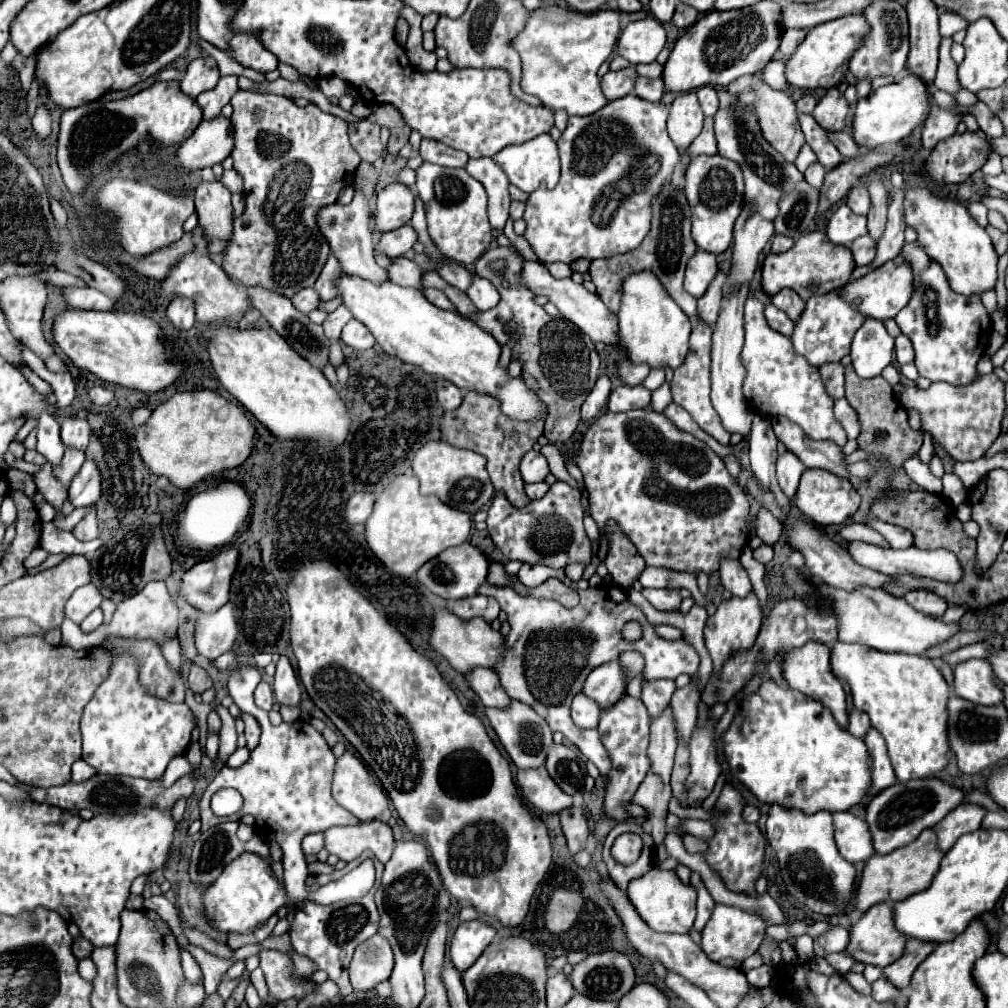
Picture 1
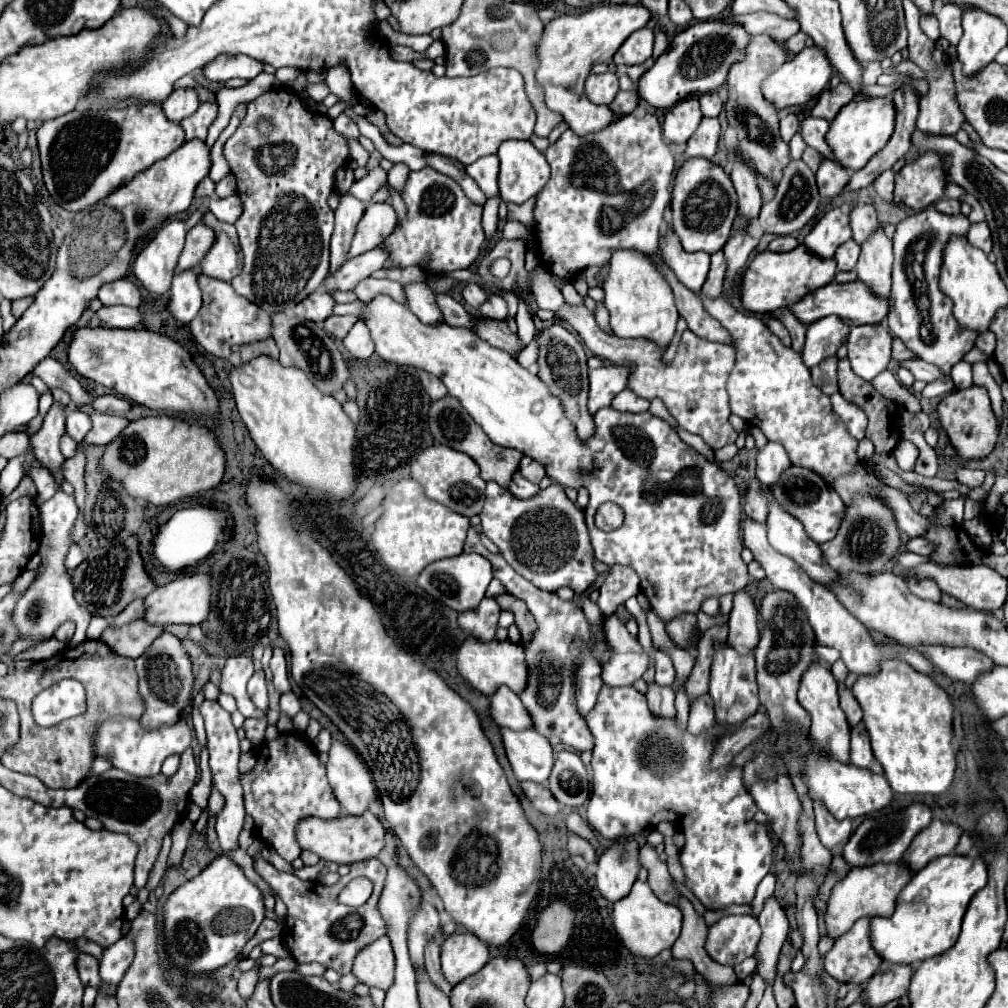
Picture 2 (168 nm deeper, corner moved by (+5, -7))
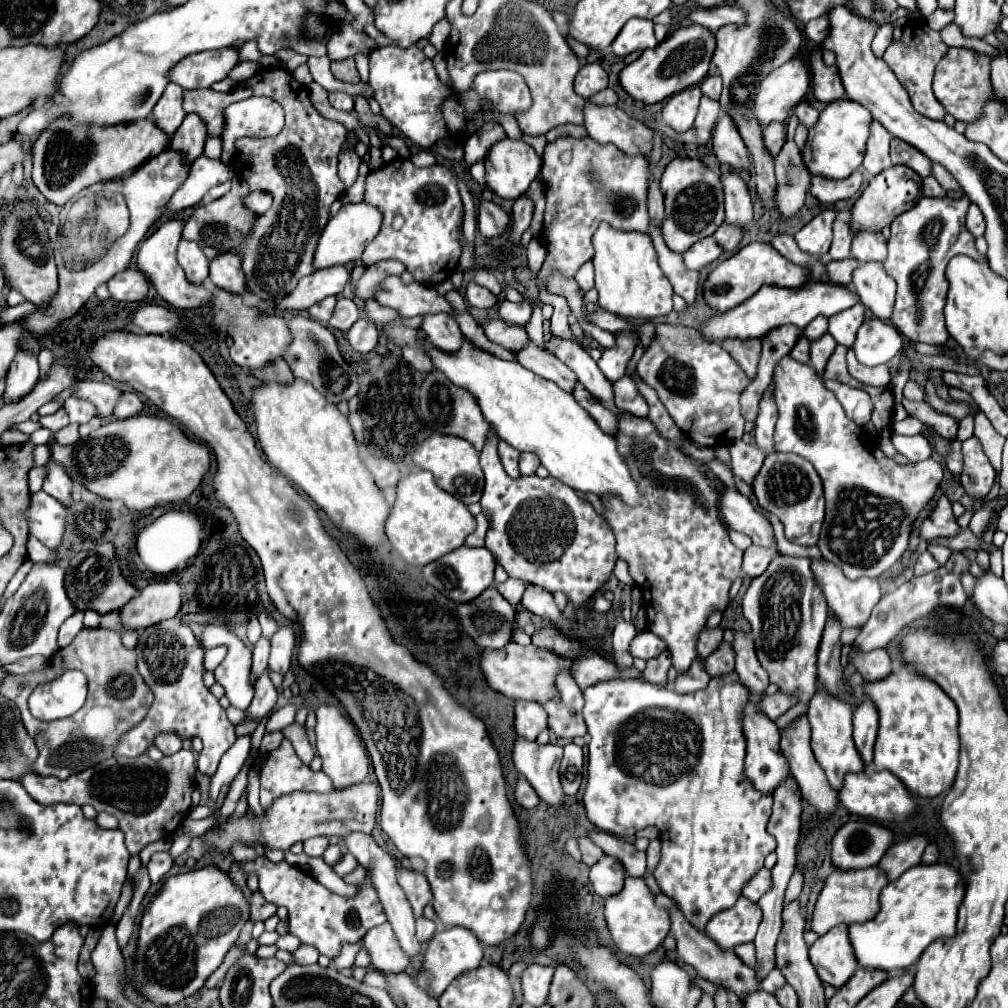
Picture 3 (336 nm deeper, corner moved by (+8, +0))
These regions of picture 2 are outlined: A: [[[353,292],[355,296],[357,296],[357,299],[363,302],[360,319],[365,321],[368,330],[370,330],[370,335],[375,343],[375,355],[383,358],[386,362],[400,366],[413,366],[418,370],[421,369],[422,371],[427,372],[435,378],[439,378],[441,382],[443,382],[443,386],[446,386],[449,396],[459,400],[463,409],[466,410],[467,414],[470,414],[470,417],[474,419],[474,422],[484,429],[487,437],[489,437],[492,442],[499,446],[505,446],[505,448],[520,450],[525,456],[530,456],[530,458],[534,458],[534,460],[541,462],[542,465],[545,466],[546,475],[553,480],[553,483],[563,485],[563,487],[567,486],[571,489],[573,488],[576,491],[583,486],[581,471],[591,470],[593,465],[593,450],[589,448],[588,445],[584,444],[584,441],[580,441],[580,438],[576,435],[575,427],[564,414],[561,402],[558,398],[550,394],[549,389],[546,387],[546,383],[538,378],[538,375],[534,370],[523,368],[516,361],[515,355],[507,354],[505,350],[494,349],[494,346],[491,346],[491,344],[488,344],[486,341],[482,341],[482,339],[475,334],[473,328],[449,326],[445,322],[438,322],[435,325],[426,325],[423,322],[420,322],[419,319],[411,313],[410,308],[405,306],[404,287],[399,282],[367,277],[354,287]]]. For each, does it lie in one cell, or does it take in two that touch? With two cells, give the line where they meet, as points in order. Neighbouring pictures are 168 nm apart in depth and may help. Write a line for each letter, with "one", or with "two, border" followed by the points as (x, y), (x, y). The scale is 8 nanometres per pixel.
A: two, border (363, 303), (378, 293), (389, 295), (393, 299), (404, 303)

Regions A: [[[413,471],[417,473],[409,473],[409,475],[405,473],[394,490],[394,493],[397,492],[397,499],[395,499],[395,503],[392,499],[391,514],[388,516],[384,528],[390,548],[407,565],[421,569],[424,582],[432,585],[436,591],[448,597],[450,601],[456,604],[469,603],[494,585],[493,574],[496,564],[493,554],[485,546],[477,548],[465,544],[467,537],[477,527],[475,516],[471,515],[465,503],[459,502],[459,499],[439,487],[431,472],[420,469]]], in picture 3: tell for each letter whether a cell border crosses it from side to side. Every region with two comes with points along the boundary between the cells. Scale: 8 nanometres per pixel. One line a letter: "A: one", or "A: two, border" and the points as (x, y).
A: two, border (464, 544), (442, 555), (420, 568)

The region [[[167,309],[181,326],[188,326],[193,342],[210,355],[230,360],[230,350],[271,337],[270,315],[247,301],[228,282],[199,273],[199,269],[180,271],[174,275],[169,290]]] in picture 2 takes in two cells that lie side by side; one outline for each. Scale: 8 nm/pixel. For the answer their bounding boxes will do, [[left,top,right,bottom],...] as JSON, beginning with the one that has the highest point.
[[167,269,202,326],[188,273,271,360]]

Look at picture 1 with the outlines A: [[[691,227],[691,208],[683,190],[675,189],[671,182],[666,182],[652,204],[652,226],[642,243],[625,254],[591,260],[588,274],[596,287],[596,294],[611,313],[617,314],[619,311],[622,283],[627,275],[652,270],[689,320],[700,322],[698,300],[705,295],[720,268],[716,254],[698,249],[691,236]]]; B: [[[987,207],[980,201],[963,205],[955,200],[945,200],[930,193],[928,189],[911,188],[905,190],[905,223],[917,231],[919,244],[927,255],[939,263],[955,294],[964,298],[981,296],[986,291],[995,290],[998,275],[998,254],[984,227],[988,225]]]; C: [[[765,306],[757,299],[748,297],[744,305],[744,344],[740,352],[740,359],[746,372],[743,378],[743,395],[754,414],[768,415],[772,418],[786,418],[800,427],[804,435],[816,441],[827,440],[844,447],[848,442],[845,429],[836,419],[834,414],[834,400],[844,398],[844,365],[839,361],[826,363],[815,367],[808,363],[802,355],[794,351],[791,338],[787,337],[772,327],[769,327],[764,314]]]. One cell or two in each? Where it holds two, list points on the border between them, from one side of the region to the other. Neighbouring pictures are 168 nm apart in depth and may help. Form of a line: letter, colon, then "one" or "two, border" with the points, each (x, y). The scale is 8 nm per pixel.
A: two, border (697, 247), (685, 265), (683, 287), (688, 293), (693, 294), (698, 299)
B: two, border (966, 206), (968, 214), (983, 227)
C: two, border (818, 368), (826, 393), (833, 400)

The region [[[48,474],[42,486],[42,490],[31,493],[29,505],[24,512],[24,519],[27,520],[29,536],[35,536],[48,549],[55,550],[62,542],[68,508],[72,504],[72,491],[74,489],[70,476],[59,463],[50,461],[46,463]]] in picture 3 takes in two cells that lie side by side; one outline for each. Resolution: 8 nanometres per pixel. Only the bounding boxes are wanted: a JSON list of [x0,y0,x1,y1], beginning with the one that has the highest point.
[[42,461,74,508],[24,490,68,550]]

